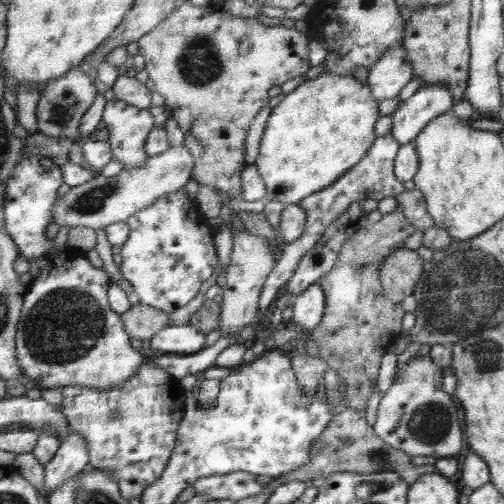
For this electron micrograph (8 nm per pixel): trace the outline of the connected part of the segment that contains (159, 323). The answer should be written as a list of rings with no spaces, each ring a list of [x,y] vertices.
[[[139,302],[122,314],[127,331],[135,338],[153,340],[157,334],[172,325],[172,314],[160,308]]]

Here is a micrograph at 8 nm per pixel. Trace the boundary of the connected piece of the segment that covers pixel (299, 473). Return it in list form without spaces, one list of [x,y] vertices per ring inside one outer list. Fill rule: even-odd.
[[[347,408],[344,412],[344,426],[342,428],[328,426],[323,435],[315,442],[315,446],[311,450],[311,459],[302,467],[296,468],[295,471],[280,475],[278,486],[291,480],[305,482],[318,476],[326,478],[337,472],[375,473],[380,471],[394,471],[408,484],[416,482],[423,474],[436,472],[434,465],[414,466],[410,456],[402,450],[389,446],[376,436],[373,428],[368,425],[368,421],[364,420],[364,412],[358,411],[356,414],[353,409]],[[356,416],[358,416],[358,422],[356,422]]]

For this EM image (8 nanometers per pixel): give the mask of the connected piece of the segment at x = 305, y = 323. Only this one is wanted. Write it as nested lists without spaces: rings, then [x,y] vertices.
[[[318,282],[311,284],[303,294],[292,301],[292,325],[301,326],[305,332],[319,326],[326,314],[326,293]]]

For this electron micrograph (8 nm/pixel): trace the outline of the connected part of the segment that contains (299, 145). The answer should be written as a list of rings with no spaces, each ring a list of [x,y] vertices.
[[[322,73],[316,78],[307,78],[285,95],[281,103],[272,108],[268,117],[254,163],[265,182],[264,201],[278,200],[284,205],[297,204],[307,196],[330,187],[363,160],[378,137],[374,129],[379,117],[379,100],[373,96],[370,86],[360,83],[356,77]]]

